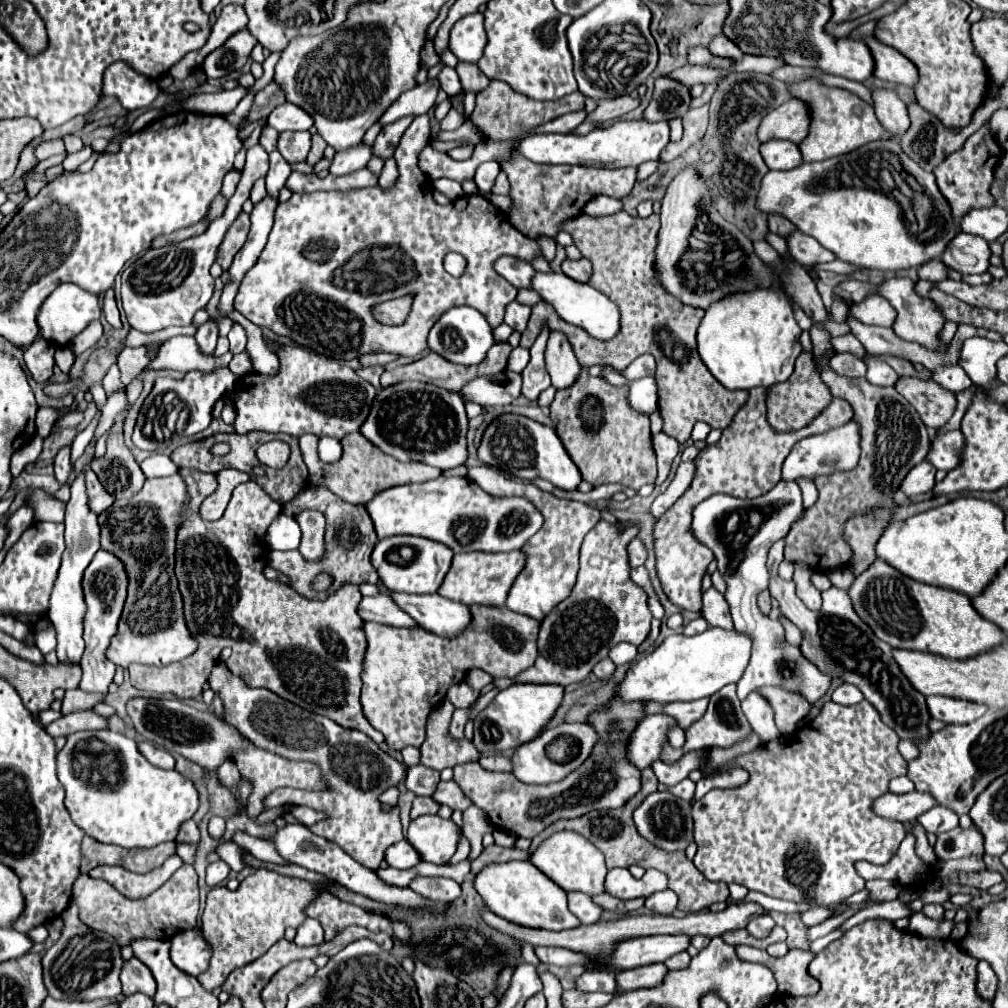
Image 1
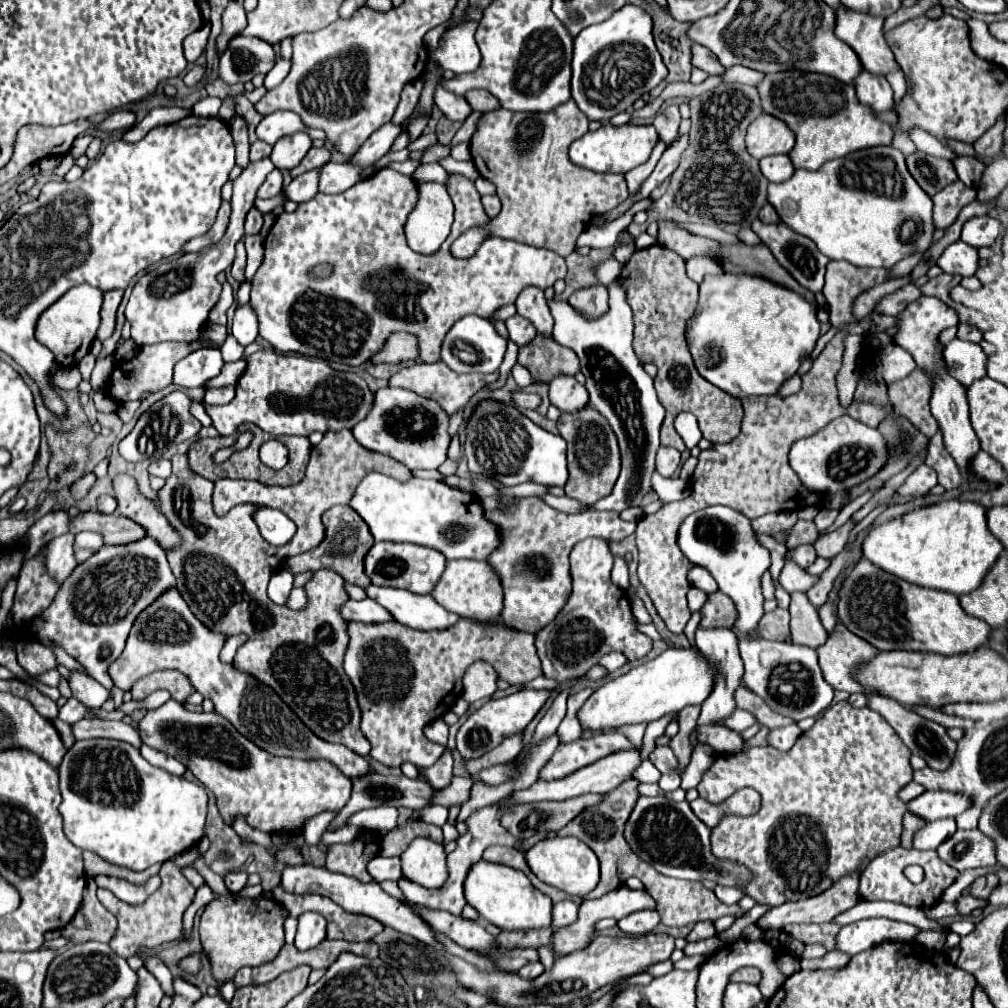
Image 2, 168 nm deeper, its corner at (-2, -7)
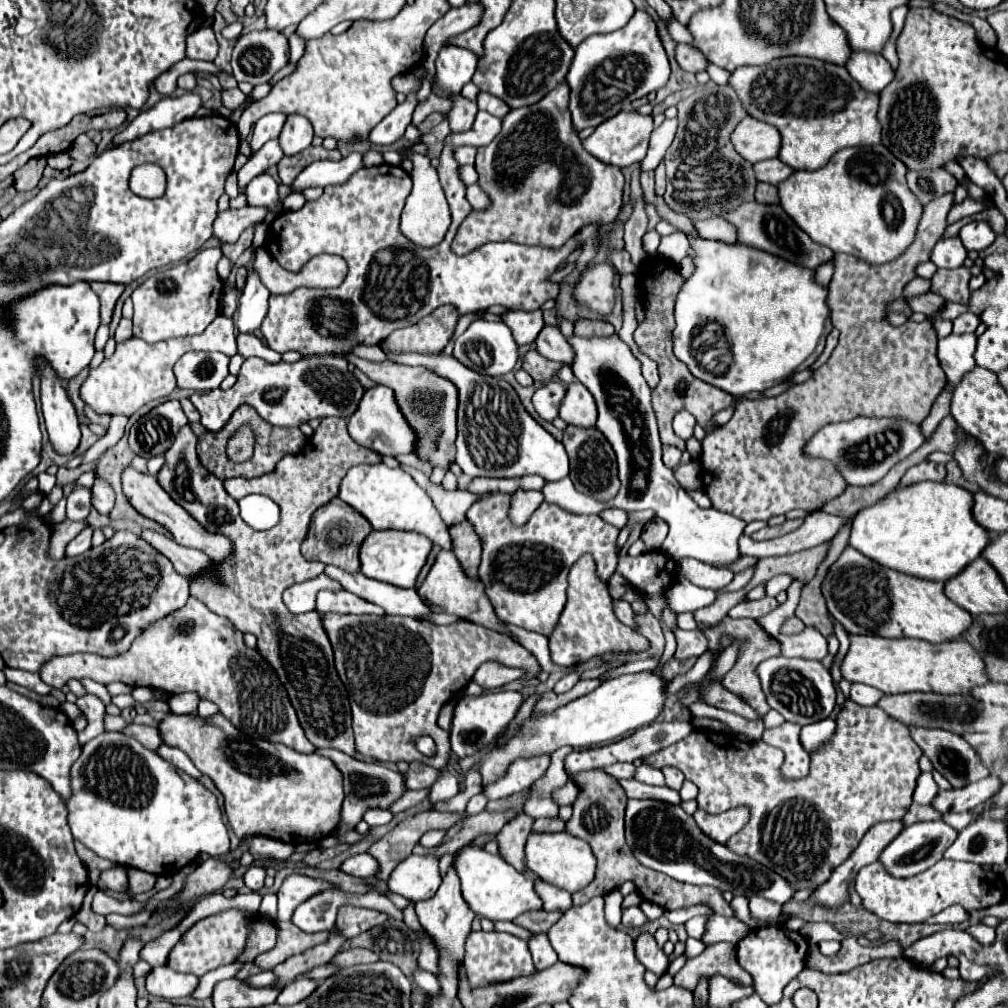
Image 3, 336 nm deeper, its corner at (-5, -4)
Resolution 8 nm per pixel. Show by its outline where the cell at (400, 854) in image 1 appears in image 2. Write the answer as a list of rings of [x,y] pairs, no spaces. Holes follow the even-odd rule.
[[[373,857],[367,863],[367,873],[373,877],[373,881],[383,883],[387,879],[397,881],[401,877],[401,867],[399,867],[399,857]]]

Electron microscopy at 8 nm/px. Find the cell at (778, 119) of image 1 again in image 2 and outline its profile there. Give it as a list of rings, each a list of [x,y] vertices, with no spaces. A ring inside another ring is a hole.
[[[759,115],[755,123],[747,127],[745,147],[755,159],[789,153],[793,143],[795,135],[791,135],[791,129],[785,123],[779,123],[773,115]]]

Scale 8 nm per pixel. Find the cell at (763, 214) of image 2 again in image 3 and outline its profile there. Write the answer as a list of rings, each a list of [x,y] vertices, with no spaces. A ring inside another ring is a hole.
[[[760,182],[758,190],[756,190],[756,200],[760,204],[778,204],[778,190],[776,190],[776,186]]]

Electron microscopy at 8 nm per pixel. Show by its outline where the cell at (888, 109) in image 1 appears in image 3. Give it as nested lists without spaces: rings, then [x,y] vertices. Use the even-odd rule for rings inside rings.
[[[852,52],[846,70],[850,76],[866,90],[866,92],[880,92],[894,80],[894,70],[890,64],[876,54],[870,52]]]

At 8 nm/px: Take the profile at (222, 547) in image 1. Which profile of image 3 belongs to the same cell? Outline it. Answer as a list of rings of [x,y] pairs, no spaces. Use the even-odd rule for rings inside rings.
[[[324,418],[314,436],[308,440],[308,454],[300,452],[284,456],[274,472],[260,478],[235,477],[226,480],[224,486],[232,498],[226,494],[222,480],[212,476],[200,464],[196,456],[196,436],[190,426],[184,426],[178,432],[174,444],[166,452],[166,466],[158,472],[160,486],[176,504],[186,508],[186,512],[190,512],[190,516],[194,516],[194,520],[198,520],[208,532],[230,536],[234,544],[230,560],[212,564],[206,572],[202,572],[202,576],[194,576],[194,580],[190,580],[190,594],[202,600],[212,612],[230,618],[240,632],[248,630],[256,636],[256,650],[262,652],[262,658],[278,672],[308,740],[316,748],[336,748],[348,756],[356,756],[350,702],[334,668],[332,644],[320,624],[322,616],[314,610],[304,616],[288,612],[280,592],[324,572],[324,563],[308,562],[300,554],[314,510],[338,496],[338,484],[352,466],[380,462],[382,456],[358,446],[350,438],[344,418]],[[248,494],[266,494],[278,502],[282,516],[274,530],[256,532],[240,518],[236,500]],[[278,556],[282,556],[282,572],[278,572]]]

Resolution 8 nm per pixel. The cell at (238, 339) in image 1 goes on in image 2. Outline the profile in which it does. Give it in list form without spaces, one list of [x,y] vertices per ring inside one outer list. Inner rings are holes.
[[[251,303],[239,305],[235,309],[235,317],[233,317],[233,337],[241,343],[241,345],[249,345],[251,341],[255,341],[257,337],[257,315],[251,307]]]

